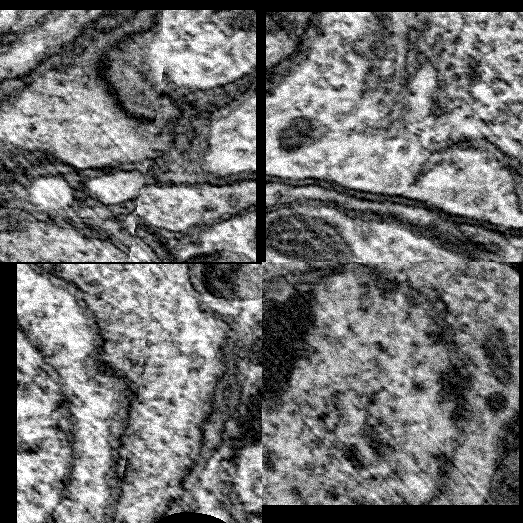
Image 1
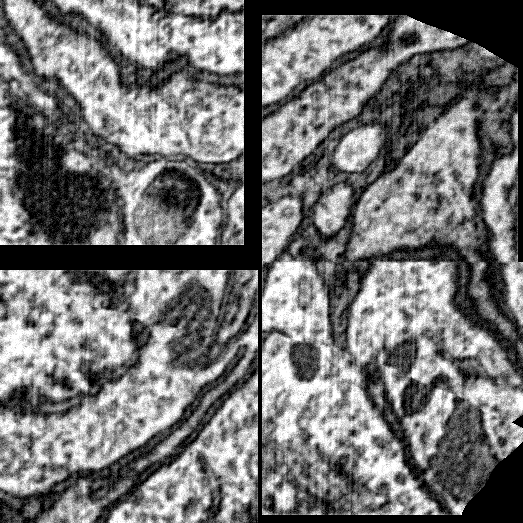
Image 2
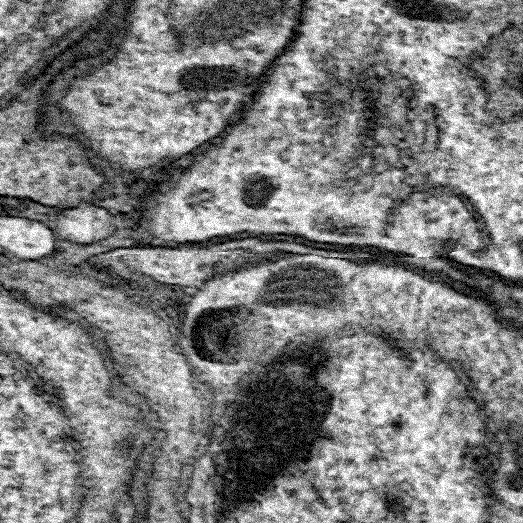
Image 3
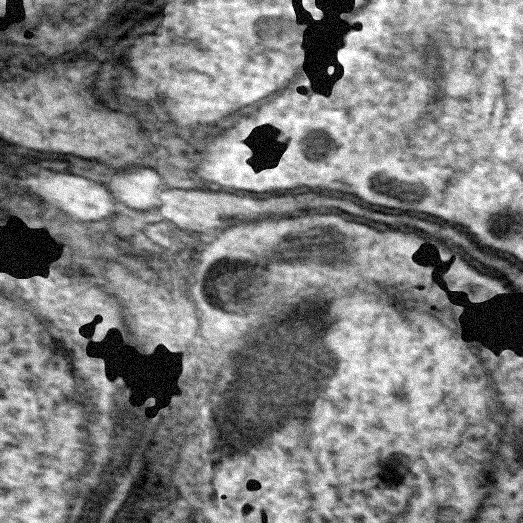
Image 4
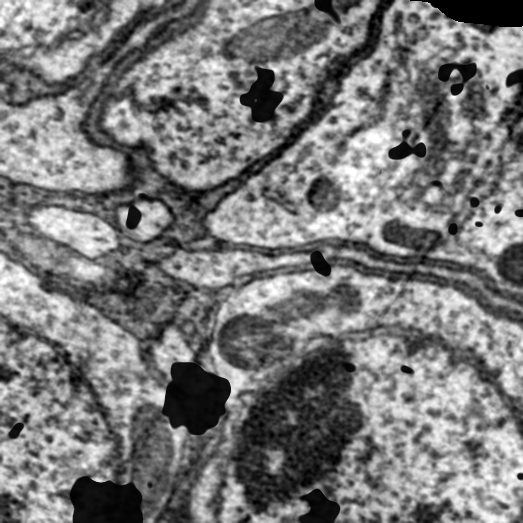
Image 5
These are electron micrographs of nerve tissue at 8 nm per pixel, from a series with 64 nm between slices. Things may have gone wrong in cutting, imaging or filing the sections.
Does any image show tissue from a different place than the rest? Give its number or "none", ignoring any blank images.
none

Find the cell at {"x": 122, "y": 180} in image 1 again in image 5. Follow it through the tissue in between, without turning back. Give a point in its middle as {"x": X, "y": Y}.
{"x": 146, "y": 221}

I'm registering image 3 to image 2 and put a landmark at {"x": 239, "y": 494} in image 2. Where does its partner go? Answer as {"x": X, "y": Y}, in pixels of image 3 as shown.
{"x": 394, "y": 181}

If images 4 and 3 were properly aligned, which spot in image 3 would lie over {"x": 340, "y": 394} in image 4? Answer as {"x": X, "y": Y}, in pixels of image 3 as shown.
{"x": 339, "y": 430}

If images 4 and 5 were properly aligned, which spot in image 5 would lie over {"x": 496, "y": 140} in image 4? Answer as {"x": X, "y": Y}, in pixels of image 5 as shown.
{"x": 506, "y": 184}

